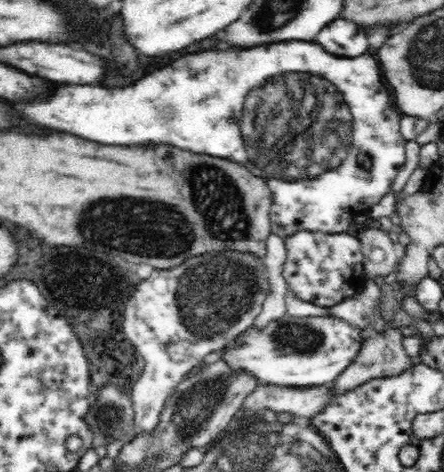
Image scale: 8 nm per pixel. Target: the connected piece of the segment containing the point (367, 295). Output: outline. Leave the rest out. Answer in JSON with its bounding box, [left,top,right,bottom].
[329,279,380,330]

